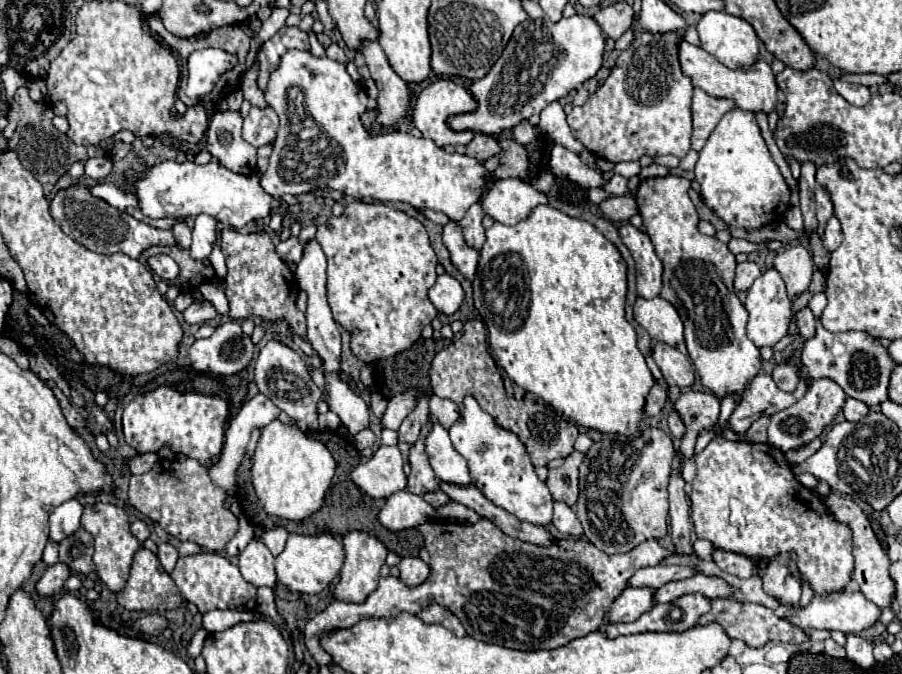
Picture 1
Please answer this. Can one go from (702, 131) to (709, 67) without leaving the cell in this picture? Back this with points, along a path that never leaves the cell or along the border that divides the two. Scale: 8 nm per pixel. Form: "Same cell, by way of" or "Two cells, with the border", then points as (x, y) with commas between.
Two cells, with the border (695, 87), (701, 88), (706, 94), (714, 98), (733, 100), (735, 107)

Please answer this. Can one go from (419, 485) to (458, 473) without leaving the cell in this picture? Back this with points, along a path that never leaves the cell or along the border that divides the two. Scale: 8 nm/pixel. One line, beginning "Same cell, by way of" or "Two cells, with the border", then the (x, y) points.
Two cells, with the border (432, 420), (431, 428), (425, 437), (424, 444), (430, 466), (439, 481)

